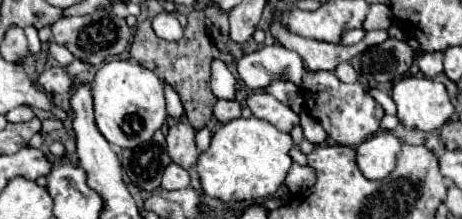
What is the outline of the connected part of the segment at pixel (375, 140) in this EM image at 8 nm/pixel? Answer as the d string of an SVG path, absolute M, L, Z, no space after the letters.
M378 130L356 148L356 164L368 180L386 178L396 164L402 142L388 130Z

